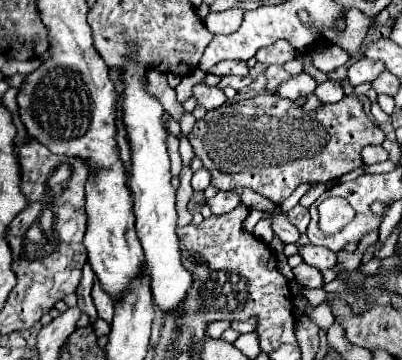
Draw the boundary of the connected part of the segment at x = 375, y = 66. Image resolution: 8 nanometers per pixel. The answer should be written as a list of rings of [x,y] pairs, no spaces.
[[[358,59],[348,69],[348,81],[352,87],[360,83],[372,83],[384,71],[384,63],[372,59]]]

